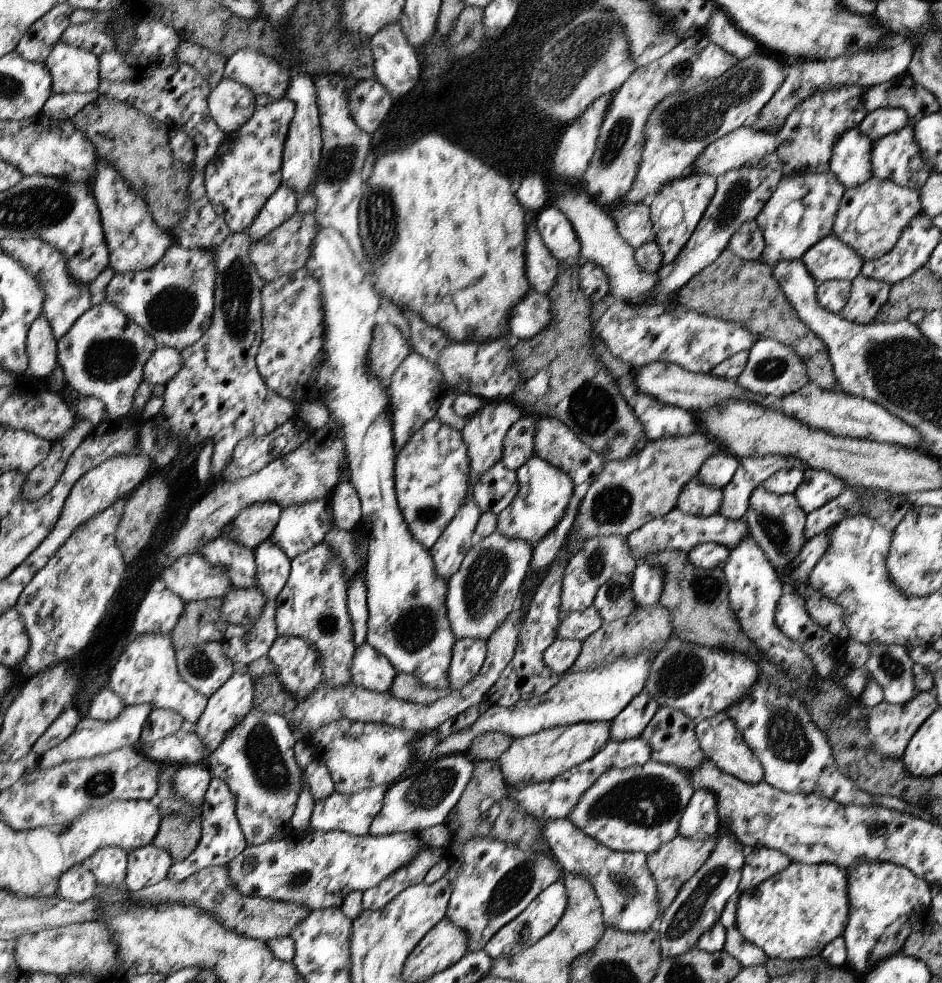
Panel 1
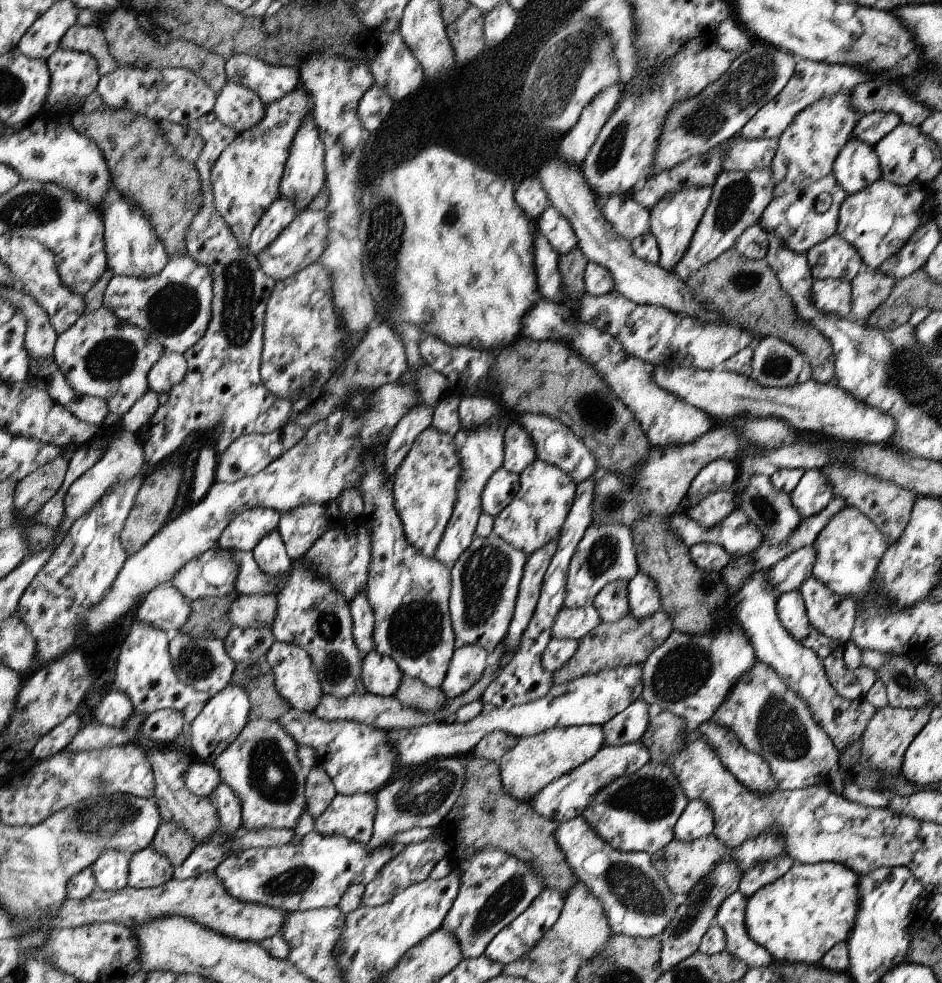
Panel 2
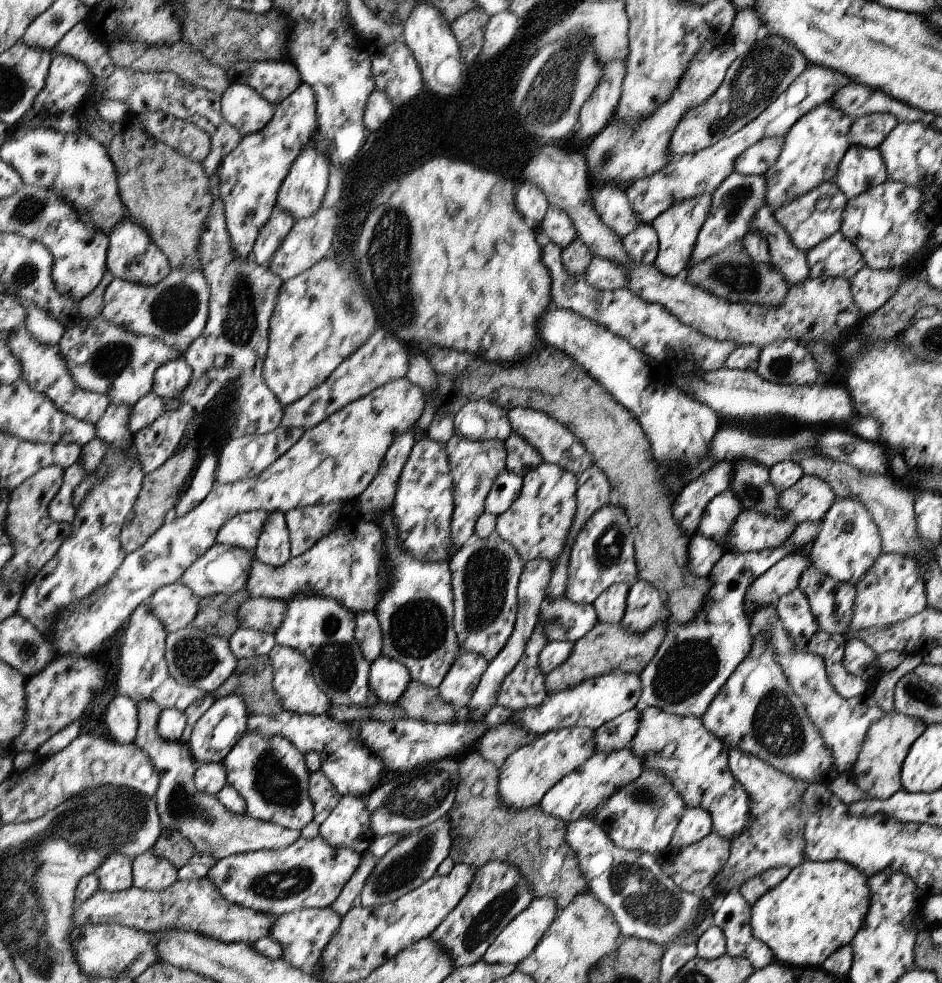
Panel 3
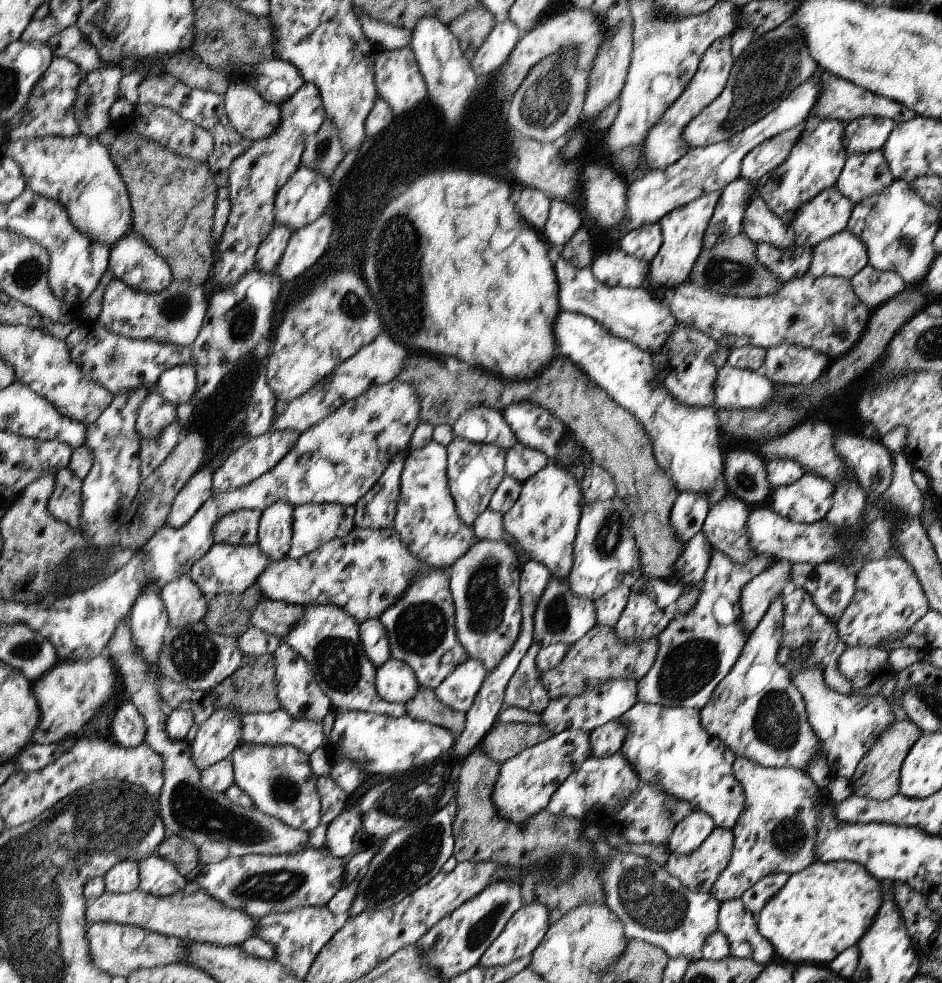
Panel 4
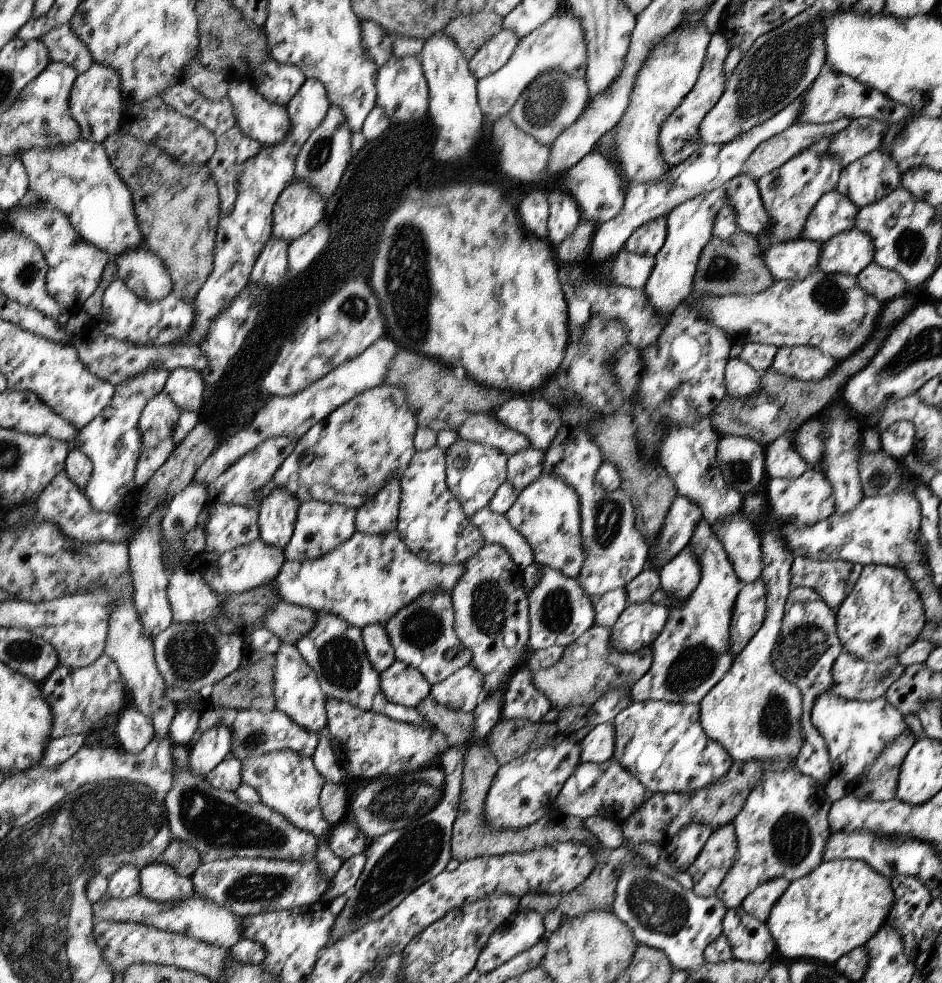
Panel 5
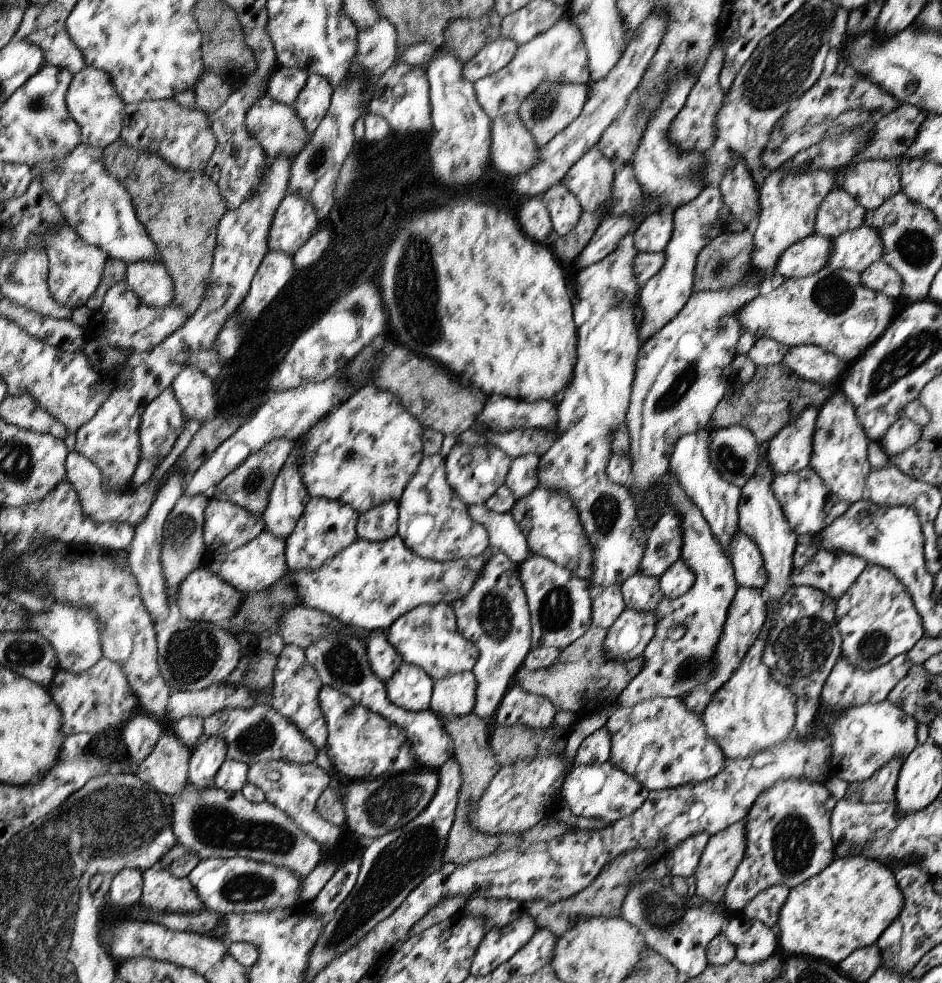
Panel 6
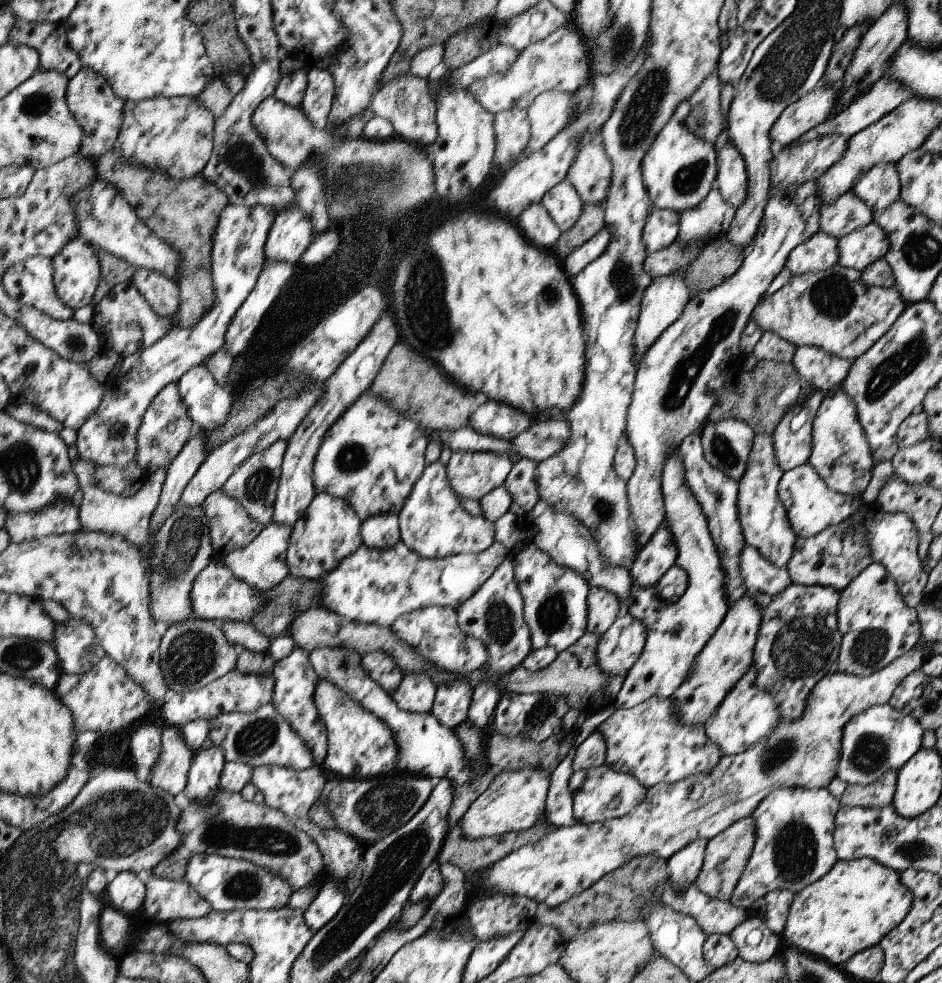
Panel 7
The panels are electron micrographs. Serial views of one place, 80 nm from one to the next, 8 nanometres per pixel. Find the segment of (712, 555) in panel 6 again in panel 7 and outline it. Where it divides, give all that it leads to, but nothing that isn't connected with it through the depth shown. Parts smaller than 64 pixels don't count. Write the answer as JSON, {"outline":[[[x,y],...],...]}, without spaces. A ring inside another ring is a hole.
{"outline":[[[678,448],[666,459],[661,474],[661,491],[665,506],[665,526],[672,535],[677,550],[675,565],[688,575],[687,589],[671,605],[660,602],[655,587],[642,588],[634,584],[631,598],[623,613],[630,613],[647,630],[645,645],[636,664],[627,672],[614,706],[629,709],[652,697],[668,699],[686,680],[696,655],[716,632],[727,613],[725,574],[720,568],[713,538],[706,517],[685,481],[684,463]]]}

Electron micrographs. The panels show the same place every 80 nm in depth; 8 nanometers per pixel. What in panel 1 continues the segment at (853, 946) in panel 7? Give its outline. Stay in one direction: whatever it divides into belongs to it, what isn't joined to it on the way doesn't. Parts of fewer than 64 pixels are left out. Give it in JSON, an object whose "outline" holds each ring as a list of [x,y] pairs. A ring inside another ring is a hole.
{"outline":[[[793,861],[788,868],[785,868],[782,872],[775,874],[772,878],[765,880],[762,884],[759,884],[755,889],[747,891],[746,893],[740,893],[738,910],[736,915],[738,930],[743,934],[743,937],[748,942],[753,942],[756,946],[759,946],[770,959],[782,959],[783,961],[797,961],[801,962],[804,959],[812,958],[821,954],[822,949],[835,938],[843,936],[849,915],[849,898],[848,898],[848,879],[847,870],[842,869],[835,864],[802,864],[801,862]]]}

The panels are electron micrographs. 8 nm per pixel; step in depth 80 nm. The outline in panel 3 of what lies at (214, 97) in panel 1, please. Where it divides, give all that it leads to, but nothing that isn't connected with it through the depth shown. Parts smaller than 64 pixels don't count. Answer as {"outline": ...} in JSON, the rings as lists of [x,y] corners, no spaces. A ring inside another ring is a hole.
{"outline":[[[235,81],[221,95],[221,113],[245,137],[272,122],[275,105],[246,82]]]}

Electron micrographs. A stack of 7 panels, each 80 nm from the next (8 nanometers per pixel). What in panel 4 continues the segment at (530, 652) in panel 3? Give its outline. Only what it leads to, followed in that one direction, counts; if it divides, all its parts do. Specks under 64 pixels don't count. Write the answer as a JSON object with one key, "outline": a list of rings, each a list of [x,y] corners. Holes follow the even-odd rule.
{"outline":[[[534,641],[508,681],[504,707],[515,706],[528,712],[544,712],[551,699],[543,685],[542,673],[537,668],[537,656],[542,646]]]}

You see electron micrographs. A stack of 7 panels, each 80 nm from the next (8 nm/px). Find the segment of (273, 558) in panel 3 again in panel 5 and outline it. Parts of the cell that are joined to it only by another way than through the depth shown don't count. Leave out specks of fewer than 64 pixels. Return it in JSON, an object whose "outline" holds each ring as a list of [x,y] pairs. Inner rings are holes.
{"outline":[[[274,487],[258,506],[259,537],[284,550],[294,536],[301,504],[295,494],[282,487]]]}

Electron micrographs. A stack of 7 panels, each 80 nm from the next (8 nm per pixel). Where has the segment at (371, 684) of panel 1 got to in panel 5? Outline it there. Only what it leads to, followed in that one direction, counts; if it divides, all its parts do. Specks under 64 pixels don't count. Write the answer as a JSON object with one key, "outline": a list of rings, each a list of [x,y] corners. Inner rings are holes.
{"outline":[[[404,661],[395,663],[381,676],[383,693],[389,702],[417,708],[431,694],[431,684],[417,669]]]}

